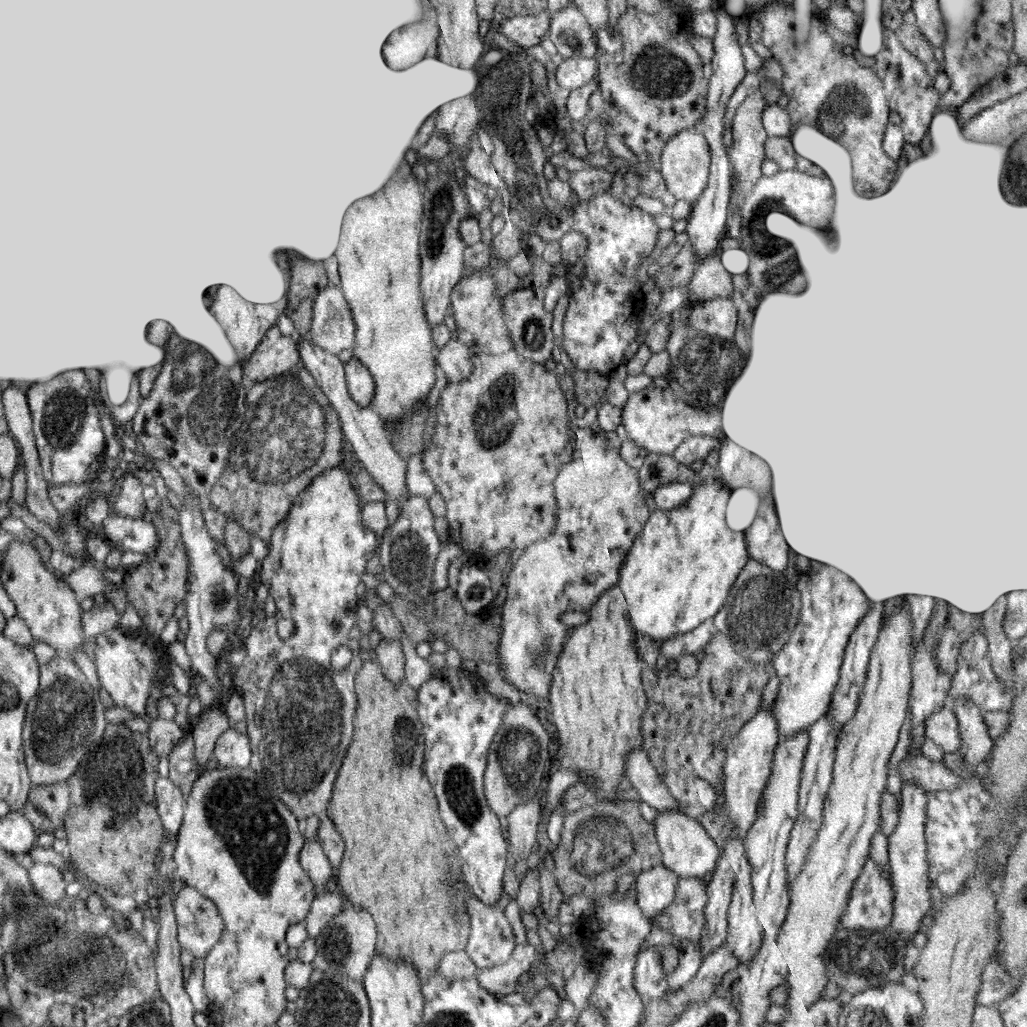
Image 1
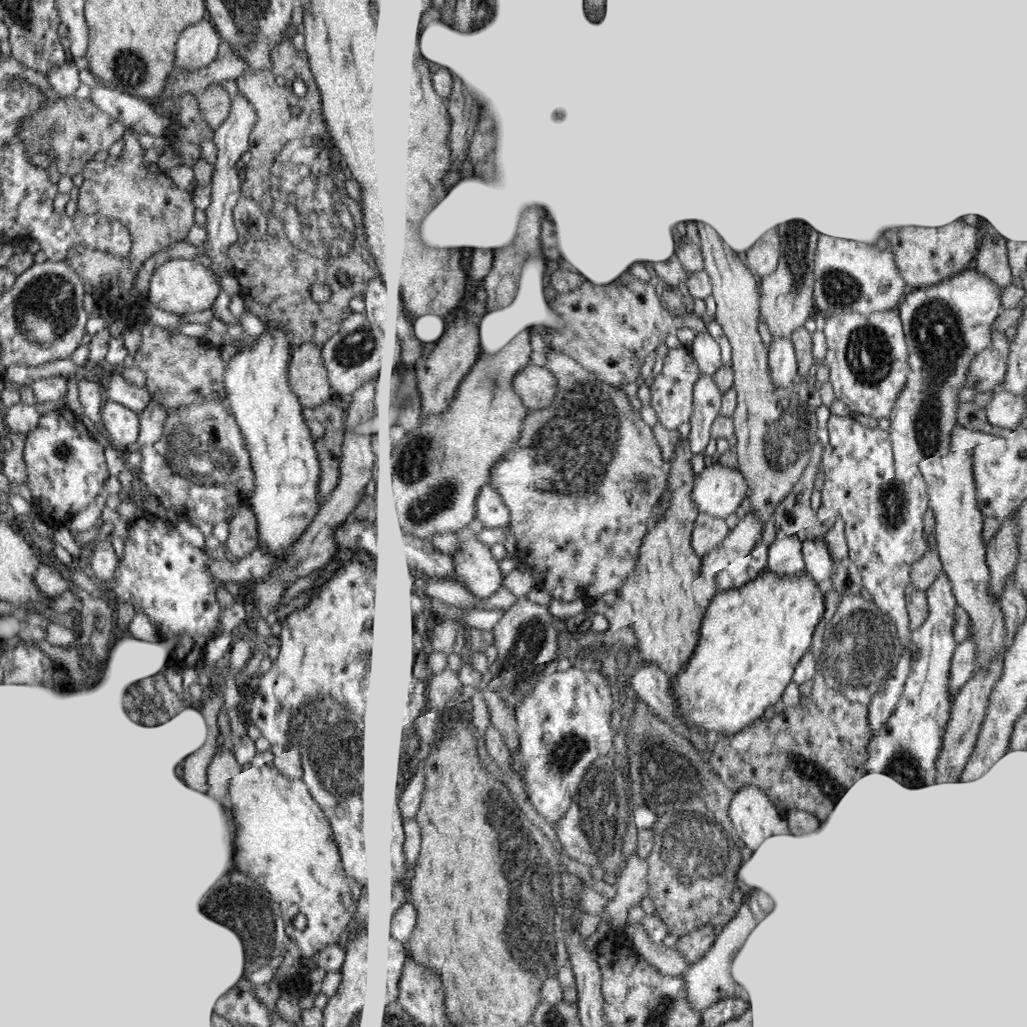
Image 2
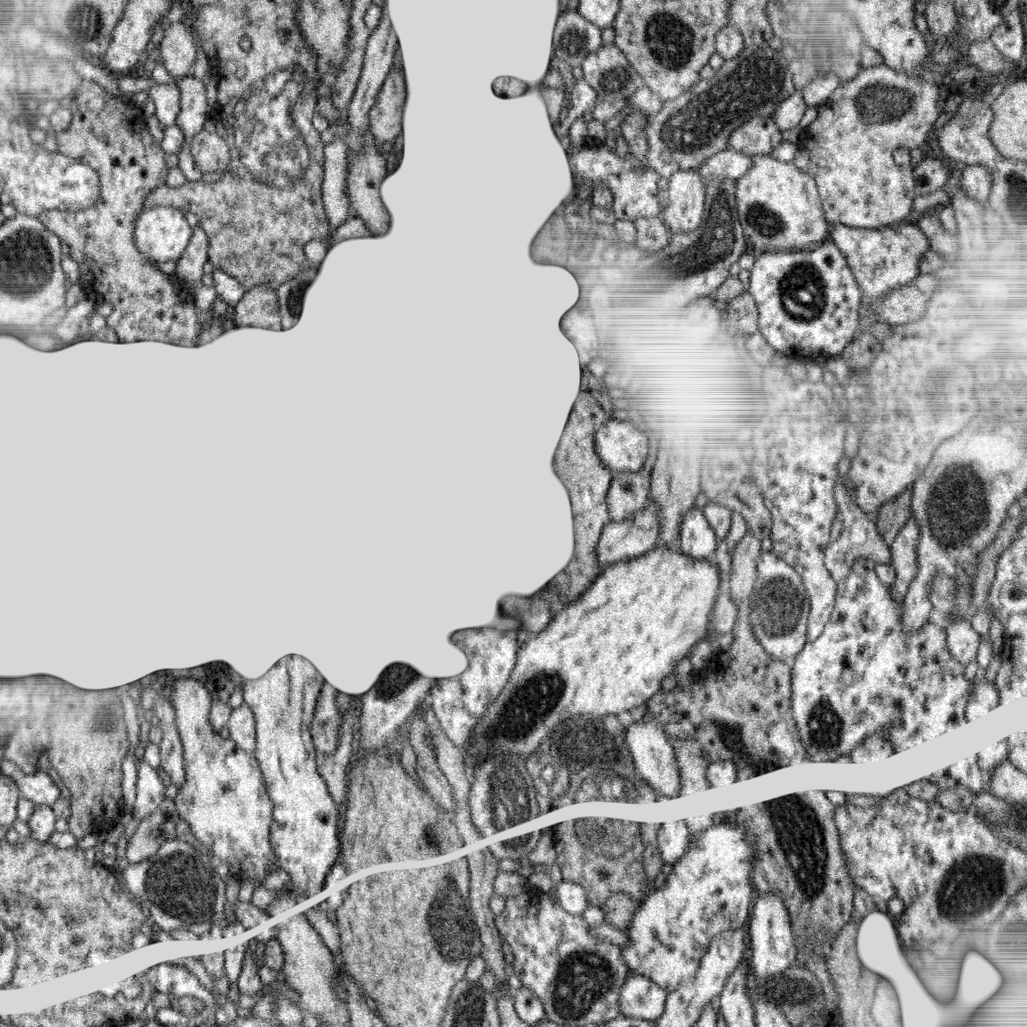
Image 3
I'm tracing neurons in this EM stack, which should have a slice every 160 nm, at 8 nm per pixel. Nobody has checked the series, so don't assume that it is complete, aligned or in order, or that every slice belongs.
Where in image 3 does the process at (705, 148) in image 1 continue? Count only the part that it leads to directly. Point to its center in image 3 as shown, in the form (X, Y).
(686, 200)

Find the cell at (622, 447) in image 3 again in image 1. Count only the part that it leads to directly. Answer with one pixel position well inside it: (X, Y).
(655, 418)

